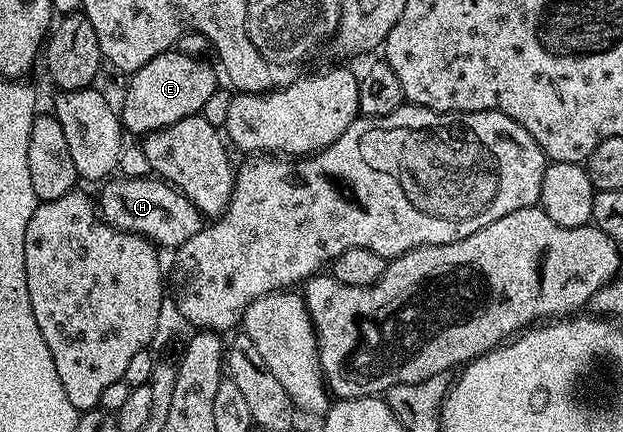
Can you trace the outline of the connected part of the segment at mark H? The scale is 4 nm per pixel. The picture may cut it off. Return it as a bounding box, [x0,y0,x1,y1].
[99,176,203,248]

